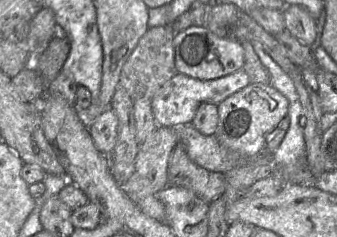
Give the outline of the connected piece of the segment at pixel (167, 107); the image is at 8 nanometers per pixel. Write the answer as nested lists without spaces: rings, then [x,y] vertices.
[[[243,69],[213,80],[199,80],[177,73],[163,87],[161,87],[151,99],[152,111],[157,124],[161,127],[190,125],[201,105],[218,105],[250,83],[249,76]]]

